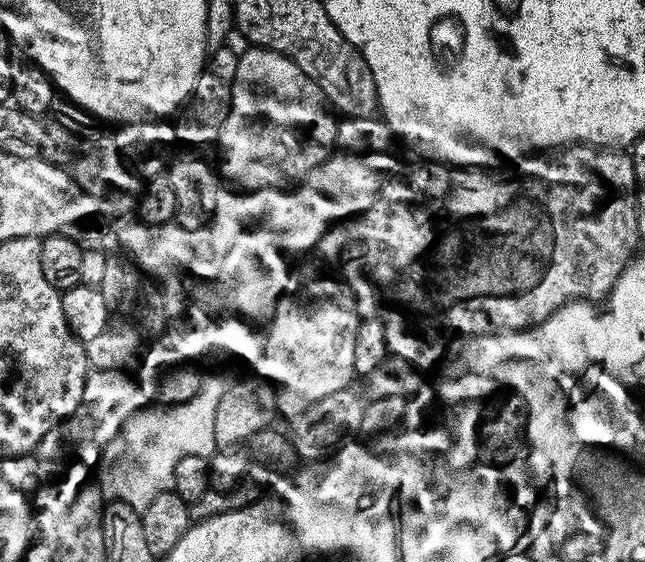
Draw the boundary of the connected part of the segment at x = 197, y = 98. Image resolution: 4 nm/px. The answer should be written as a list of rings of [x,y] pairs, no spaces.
[[[232,46],[211,49],[208,59],[204,61],[203,70],[198,74],[198,82],[194,82],[194,90],[187,104],[179,109],[174,120],[176,139],[181,145],[200,150],[203,144],[215,145],[219,141],[222,126],[226,126],[226,118],[230,118],[239,61],[237,49],[232,49]]]

